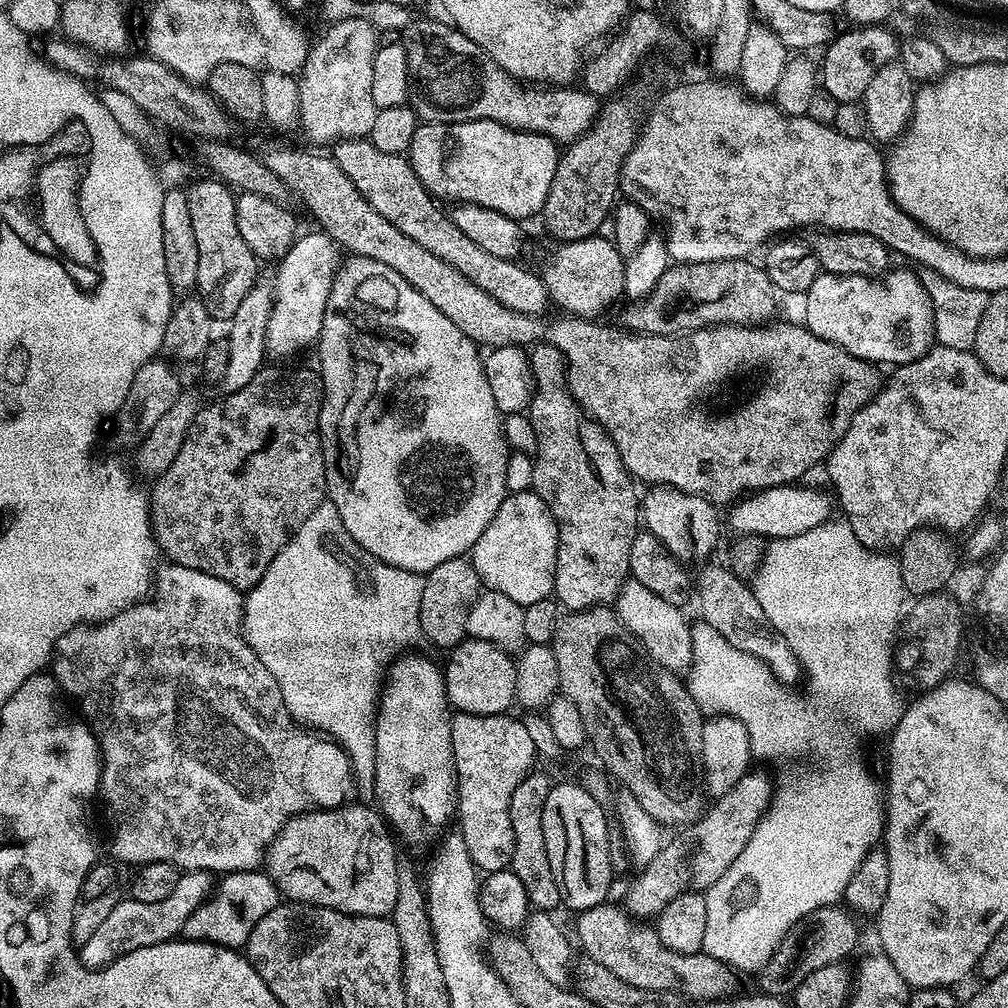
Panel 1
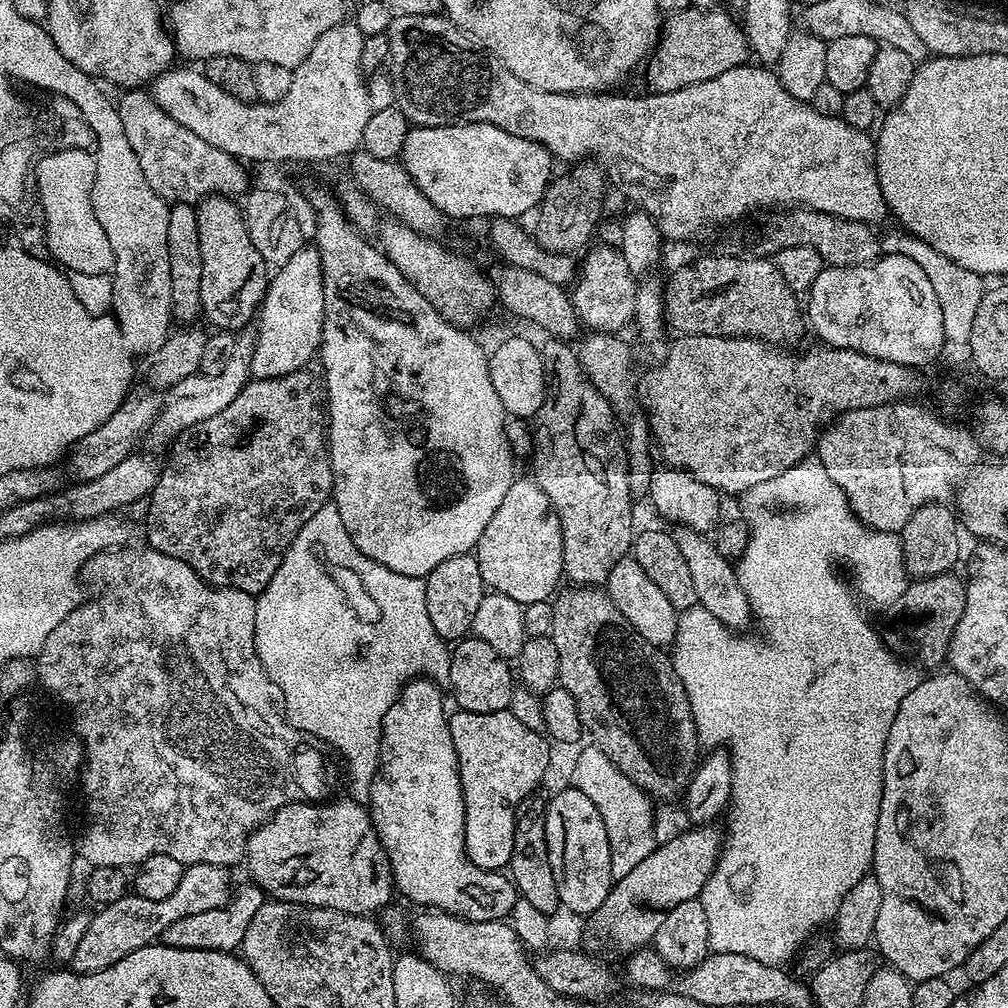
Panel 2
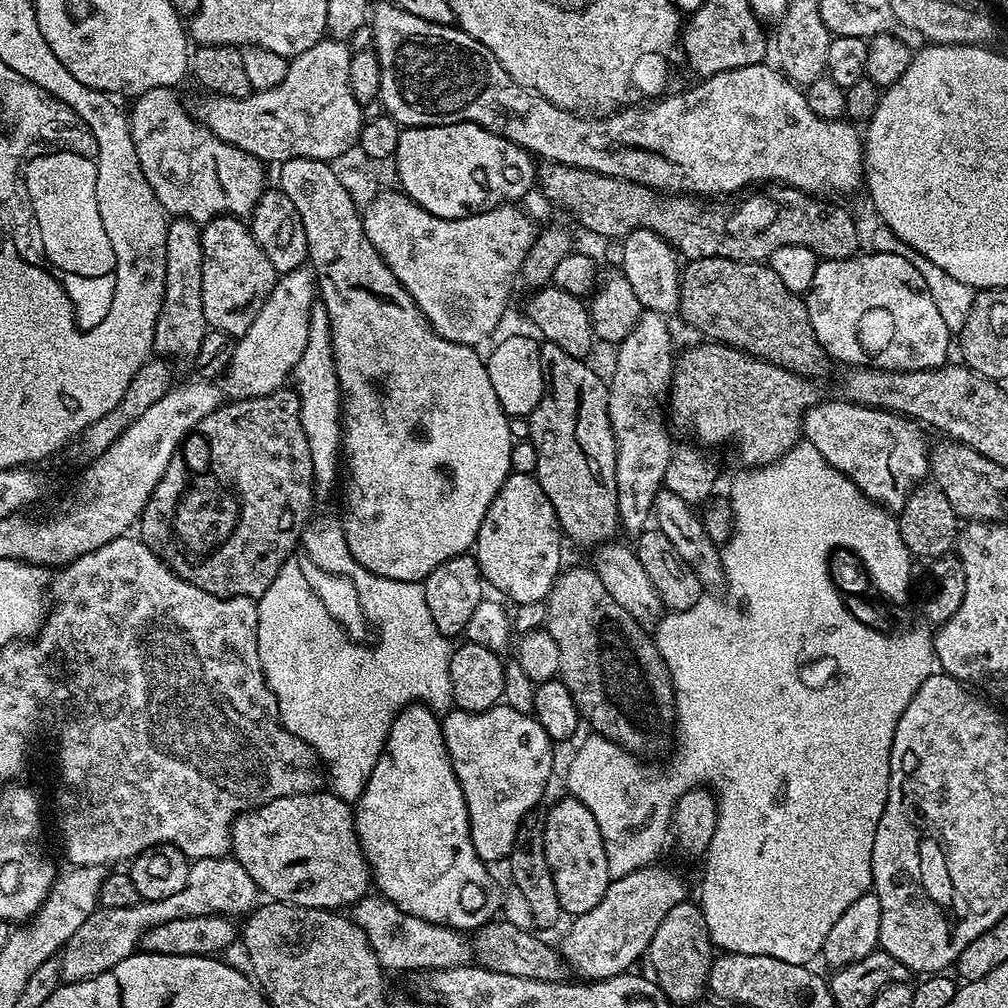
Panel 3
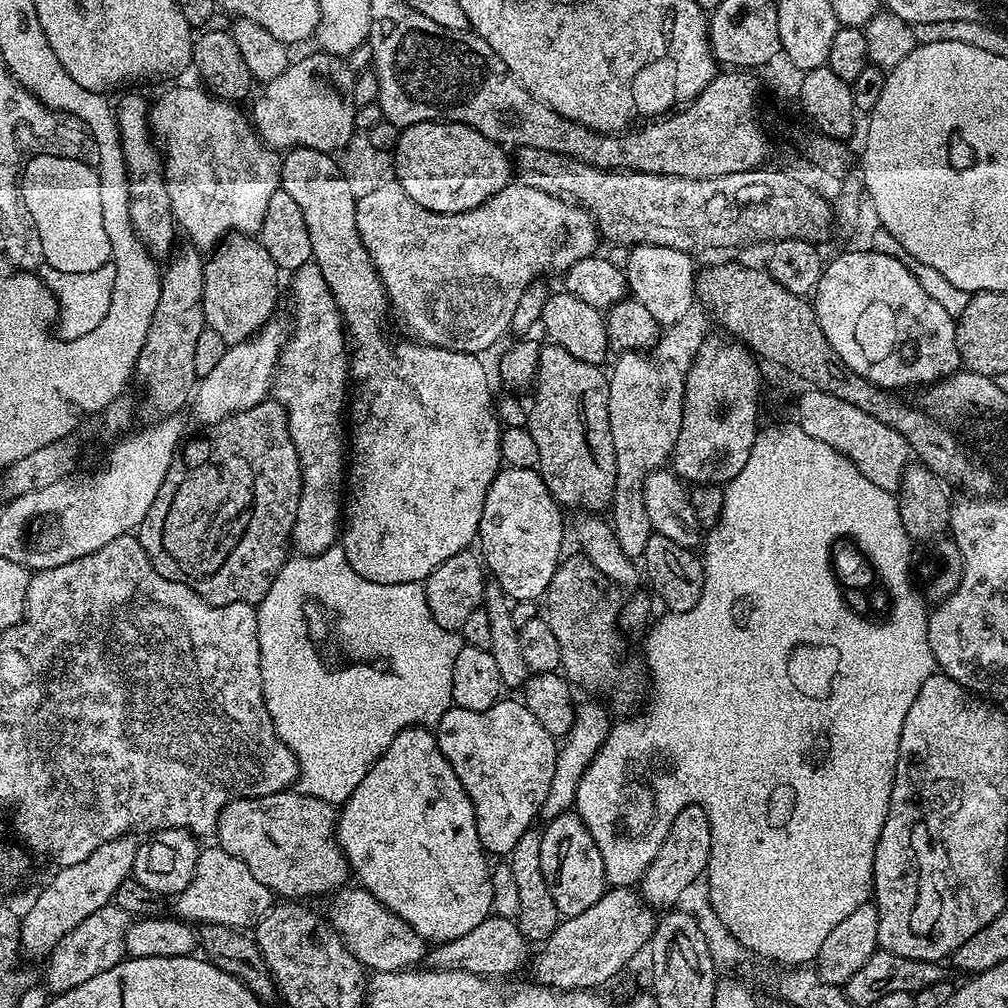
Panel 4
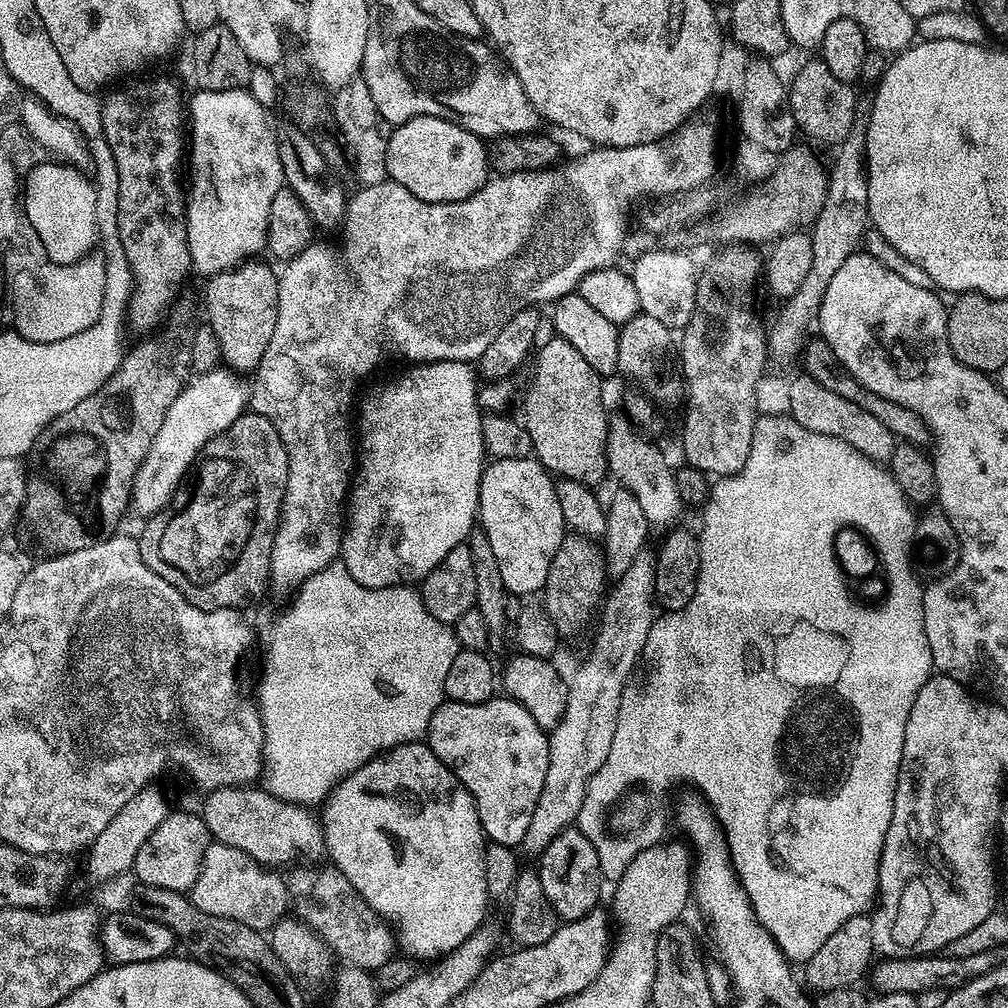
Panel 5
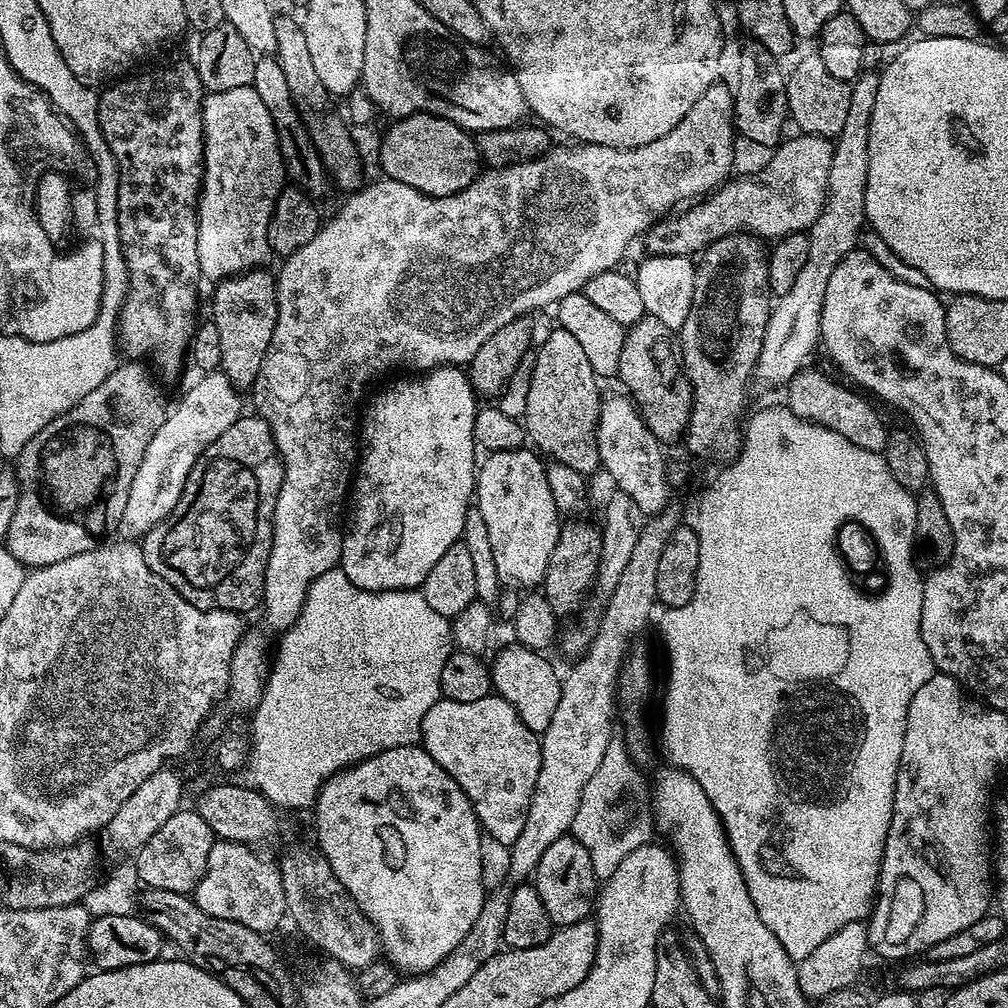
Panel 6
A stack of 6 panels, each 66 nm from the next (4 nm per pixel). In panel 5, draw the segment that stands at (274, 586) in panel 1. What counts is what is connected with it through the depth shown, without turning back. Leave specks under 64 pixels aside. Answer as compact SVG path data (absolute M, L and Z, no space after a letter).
M333 566L300 581L295 592L292 605L273 622L272 629L268 632L268 645L264 648L264 673L260 676L260 696L258 695L266 761L262 784L270 794L286 802L316 806L327 800L346 777L354 774L354 770L366 766L366 762L370 762L381 752L388 752L400 744L414 744L427 737L430 718L434 718L434 710L438 710L438 706L446 699L446 673L450 671L461 646L455 631L449 625L438 622L438 618L434 618L434 614L426 610L419 591L412 586L367 588L362 586L362 582L354 582L354 578L350 578L350 574L342 566Z

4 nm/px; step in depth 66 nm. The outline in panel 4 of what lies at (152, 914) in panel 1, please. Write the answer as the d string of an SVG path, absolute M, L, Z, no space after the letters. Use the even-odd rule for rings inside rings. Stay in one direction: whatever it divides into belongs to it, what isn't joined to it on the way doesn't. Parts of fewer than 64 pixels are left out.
M219 846L205 847L198 858L198 866L194 870L194 878L186 890L175 897L175 915L186 922L201 924L221 924L237 930L251 929L274 903L274 894L250 870L246 870L246 862L234 858L234 854L226 854ZM115 903L102 906L102 910L94 910L86 922L78 922L58 946L47 957L48 965L44 968L44 980L49 993L59 994L66 990L74 990L74 986L82 986L82 982L94 978L94 974L102 974L110 970L110 966L119 964L125 959L124 934L128 930L130 918Z

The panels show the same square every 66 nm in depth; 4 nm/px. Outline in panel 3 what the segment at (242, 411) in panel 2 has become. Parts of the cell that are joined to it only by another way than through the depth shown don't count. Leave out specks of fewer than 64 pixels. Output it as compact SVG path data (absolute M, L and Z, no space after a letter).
M285 386L265 396L221 403L219 408L202 418L202 422L204 432L212 436L212 452L216 452L220 472L228 472L228 476L240 484L240 492L244 492L244 516L240 516L240 528L236 528L232 544L224 544L224 548L220 548L220 552L212 552L212 556L204 556L204 548L172 548L172 544L168 544L168 516L172 516L172 504L176 504L176 496L180 496L180 488L184 488L184 468L180 468L180 460L172 460L170 466L166 466L166 474L162 474L158 486L154 486L138 521L138 536L157 558L172 560L172 564L176 564L176 572L186 582L215 596L259 598L270 590L270 582L278 578L282 566L295 553L292 551L295 548L297 551L312 514L314 481L310 446L300 421L300 399L291 387Z

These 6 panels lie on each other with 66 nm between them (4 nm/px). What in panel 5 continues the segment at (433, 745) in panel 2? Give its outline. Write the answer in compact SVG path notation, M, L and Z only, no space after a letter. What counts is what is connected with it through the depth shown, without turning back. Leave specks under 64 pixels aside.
M427 743L400 744L397 748L391 748L388 752L381 752L373 760L366 762L366 766L354 770L354 774L346 777L333 790L332 795L323 801L323 808L322 827L327 859L332 859L329 861L335 868L343 876L350 878L350 886L354 886L354 890L358 890L358 894L362 894L362 898L366 898L366 902L378 913L380 918L388 921L394 929L399 947L409 957L445 957L458 946L462 946L462 942L466 942L466 938L470 938L470 934L477 932L485 923L484 915L488 912L490 901L486 890L486 870L484 869L486 837L480 825L478 810L474 806L474 798L470 798L470 794L458 782L456 775L432 753L432 749L428 747Z

